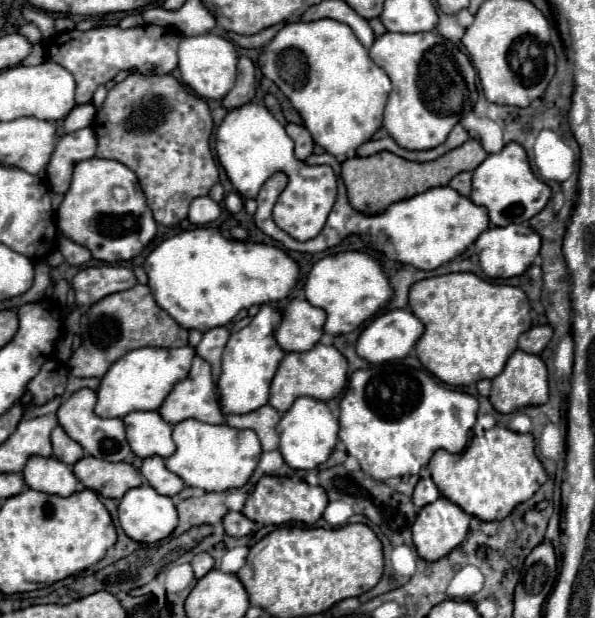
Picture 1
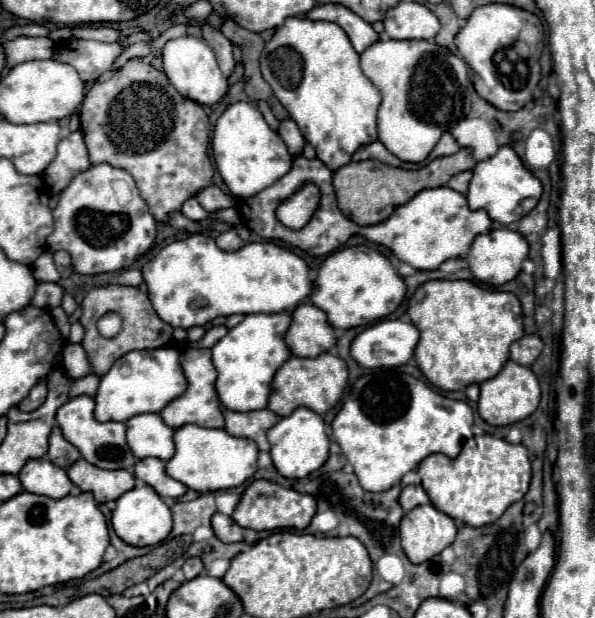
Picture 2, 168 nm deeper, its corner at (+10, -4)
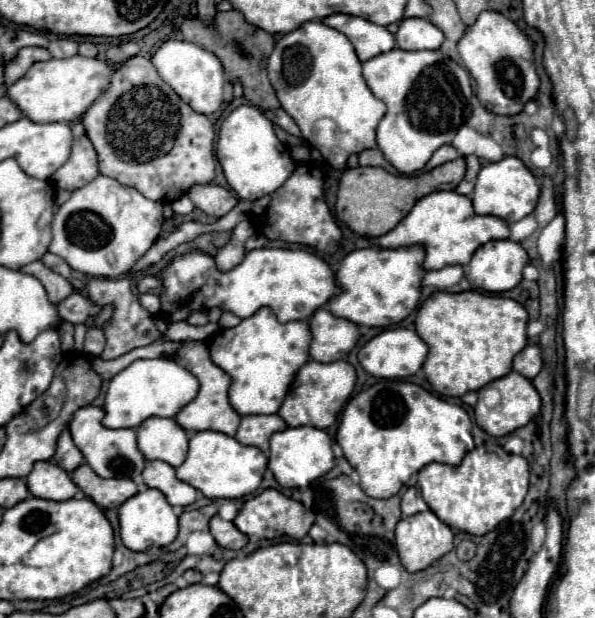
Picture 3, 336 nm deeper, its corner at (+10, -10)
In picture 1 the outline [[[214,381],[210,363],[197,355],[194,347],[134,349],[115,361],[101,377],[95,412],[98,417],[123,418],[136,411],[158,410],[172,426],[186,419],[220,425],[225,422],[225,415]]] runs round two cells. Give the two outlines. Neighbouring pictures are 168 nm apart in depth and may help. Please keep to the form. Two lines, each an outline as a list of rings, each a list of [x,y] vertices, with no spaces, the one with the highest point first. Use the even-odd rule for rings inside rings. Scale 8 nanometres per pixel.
[[[185,345],[178,348],[142,347],[129,351],[108,369],[97,389],[95,412],[98,417],[123,418],[136,411],[157,411],[175,382],[183,381],[190,373],[196,348]]]
[[[195,355],[190,373],[183,381],[175,382],[174,388],[167,394],[166,400],[159,406],[158,413],[167,424],[176,426],[186,419],[198,419],[202,423],[220,425],[225,422],[225,415],[219,402],[218,390],[214,382],[212,367],[200,355]]]

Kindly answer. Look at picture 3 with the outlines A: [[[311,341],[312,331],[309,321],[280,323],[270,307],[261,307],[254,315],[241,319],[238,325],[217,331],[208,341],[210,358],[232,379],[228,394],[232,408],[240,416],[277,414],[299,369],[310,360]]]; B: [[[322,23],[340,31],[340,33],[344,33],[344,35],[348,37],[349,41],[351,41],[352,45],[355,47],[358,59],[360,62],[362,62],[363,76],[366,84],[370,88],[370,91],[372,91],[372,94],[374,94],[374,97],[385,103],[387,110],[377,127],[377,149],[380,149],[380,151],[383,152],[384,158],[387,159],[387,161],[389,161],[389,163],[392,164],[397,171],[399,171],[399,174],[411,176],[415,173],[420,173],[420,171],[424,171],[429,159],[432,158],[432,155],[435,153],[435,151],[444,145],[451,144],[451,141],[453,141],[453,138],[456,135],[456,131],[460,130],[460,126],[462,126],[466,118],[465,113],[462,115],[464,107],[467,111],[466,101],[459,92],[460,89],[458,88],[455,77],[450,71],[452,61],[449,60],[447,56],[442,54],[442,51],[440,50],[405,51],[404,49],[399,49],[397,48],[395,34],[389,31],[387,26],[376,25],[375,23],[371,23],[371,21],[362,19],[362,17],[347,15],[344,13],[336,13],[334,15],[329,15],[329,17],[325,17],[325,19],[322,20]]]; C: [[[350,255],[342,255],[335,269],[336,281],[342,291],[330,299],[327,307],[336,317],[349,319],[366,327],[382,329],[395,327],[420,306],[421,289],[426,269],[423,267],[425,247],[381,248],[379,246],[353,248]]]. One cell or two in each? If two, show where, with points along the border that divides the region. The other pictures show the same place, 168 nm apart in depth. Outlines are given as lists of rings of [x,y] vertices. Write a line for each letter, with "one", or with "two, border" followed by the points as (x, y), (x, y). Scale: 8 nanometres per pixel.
A: one
B: two, border (396, 48), (381, 52), (362, 62)
C: one

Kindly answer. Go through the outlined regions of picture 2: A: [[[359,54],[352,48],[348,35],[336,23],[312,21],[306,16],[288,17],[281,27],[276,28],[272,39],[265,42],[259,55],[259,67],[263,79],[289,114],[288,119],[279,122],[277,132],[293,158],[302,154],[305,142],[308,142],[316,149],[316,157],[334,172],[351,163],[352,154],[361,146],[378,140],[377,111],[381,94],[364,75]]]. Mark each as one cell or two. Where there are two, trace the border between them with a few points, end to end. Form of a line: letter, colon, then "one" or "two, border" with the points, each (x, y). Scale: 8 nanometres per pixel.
A: two, border (289, 118), (295, 123), (305, 141)

